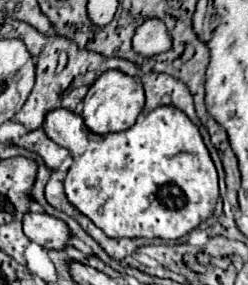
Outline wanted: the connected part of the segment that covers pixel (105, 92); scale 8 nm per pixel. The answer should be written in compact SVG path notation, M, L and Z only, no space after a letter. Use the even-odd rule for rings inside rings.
M108 70L100 78L96 78L96 82L88 88L82 104L84 104L82 118L92 132L96 132L96 134L120 132L120 130L128 130L136 122L138 114L142 112L144 90L136 82L136 78L132 78L120 70Z

